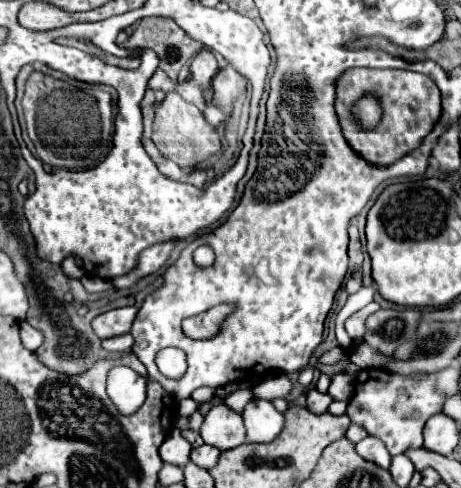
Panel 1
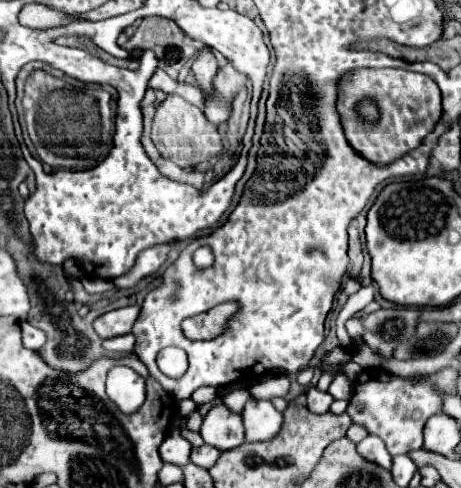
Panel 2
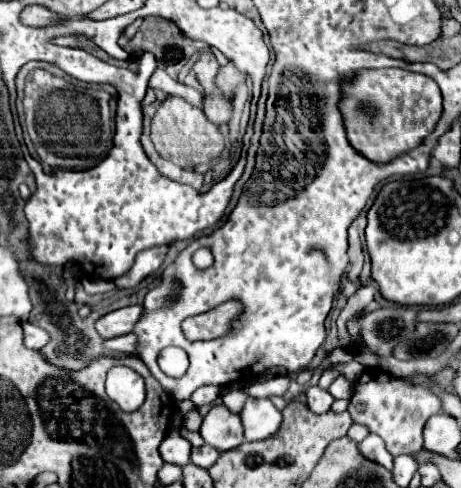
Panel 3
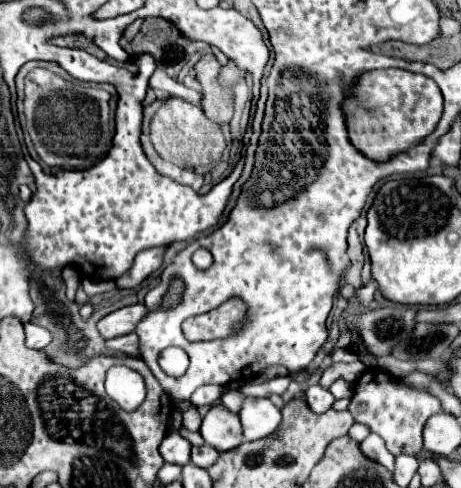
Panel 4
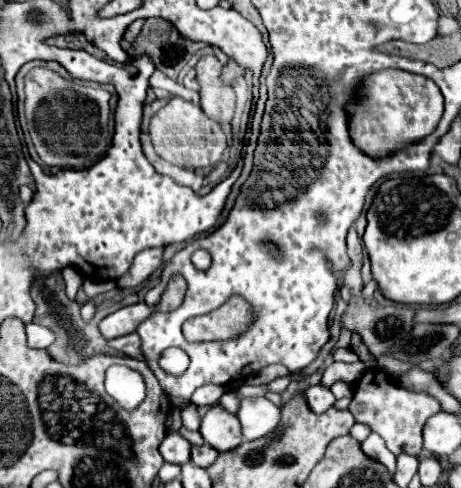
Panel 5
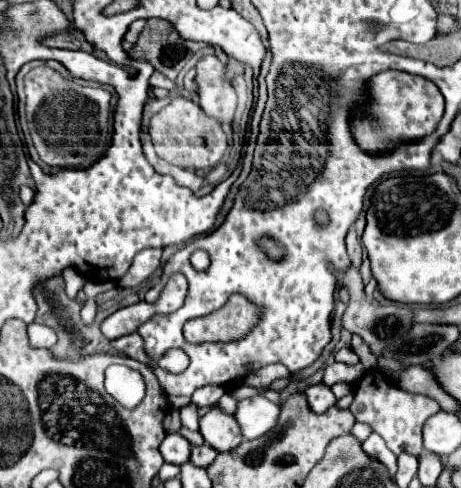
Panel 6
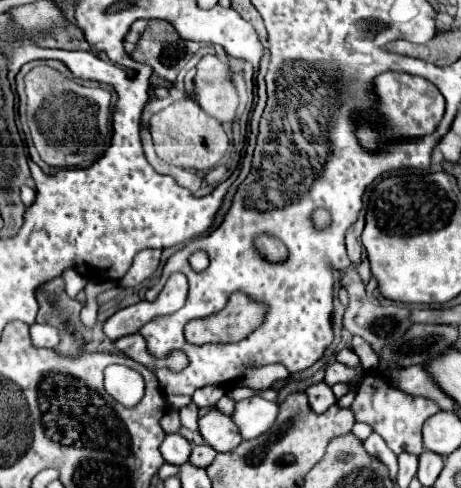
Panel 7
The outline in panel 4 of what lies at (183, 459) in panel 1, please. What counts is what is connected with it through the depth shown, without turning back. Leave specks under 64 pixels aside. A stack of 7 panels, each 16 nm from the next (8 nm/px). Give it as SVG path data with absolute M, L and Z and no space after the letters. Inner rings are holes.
M170 430L168 436L160 444L160 454L162 454L164 462L184 466L184 464L190 462L190 448L192 448L190 442L184 440L178 434L178 430Z

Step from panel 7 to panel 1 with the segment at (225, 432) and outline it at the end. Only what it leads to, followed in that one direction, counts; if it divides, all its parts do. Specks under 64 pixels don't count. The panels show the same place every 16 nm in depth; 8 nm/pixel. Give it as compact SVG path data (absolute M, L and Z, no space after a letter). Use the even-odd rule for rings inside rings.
M214 404L206 414L206 420L200 428L200 434L206 444L220 450L230 450L246 442L246 428L242 414L232 412L226 404Z

